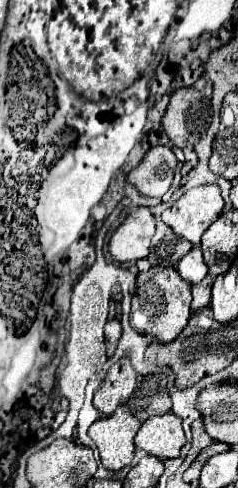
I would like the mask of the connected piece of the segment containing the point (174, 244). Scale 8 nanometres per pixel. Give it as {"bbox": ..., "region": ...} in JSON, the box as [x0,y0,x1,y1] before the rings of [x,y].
{"bbox":[149,234,193,266],"region":[[[167,234],[149,254],[149,262],[153,266],[175,266],[189,250],[193,248],[193,244],[189,240],[183,240],[177,234]]]}

